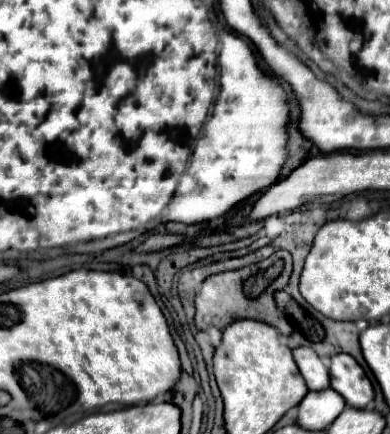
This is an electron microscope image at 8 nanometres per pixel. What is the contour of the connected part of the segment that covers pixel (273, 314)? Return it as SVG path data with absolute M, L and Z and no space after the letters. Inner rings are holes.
M277 251L277 253L273 253L269 259L259 261L259 263L255 263L255 265L249 265L249 267L243 267L243 269L237 269L237 271L227 271L227 273L217 273L217 275L207 277L207 279L203 281L203 287L201 287L199 295L195 297L195 307L197 307L195 327L201 329L201 331L205 331L207 327L225 329L229 323L233 323L233 321L237 321L237 319L257 319L257 321L265 321L265 323L273 325L273 327L279 329L285 337L289 337L289 335L295 331L295 327L293 327L293 323L291 323L283 313L279 313L279 309L277 309L277 305L275 305L275 299L273 299L273 293L275 293L277 289L283 289L283 287L287 285L289 275L291 275L291 267L293 267L291 255L289 255L287 251ZM277 259L281 259L281 261L285 263L281 275L279 275L279 277L265 289L265 293L261 293L259 297L255 297L255 299L247 297L245 291L243 291L243 281L249 279L253 273L267 269L267 267L273 265ZM265 301L267 301L267 315L265 315Z

